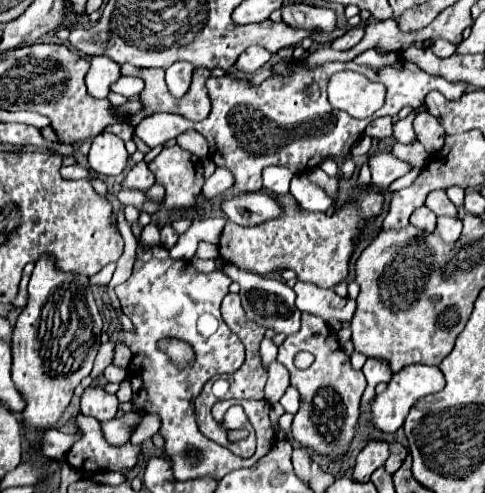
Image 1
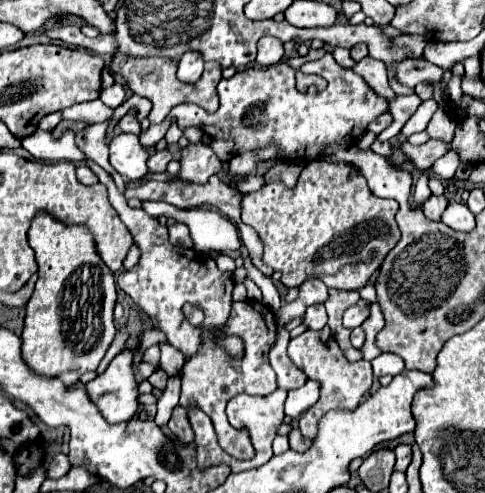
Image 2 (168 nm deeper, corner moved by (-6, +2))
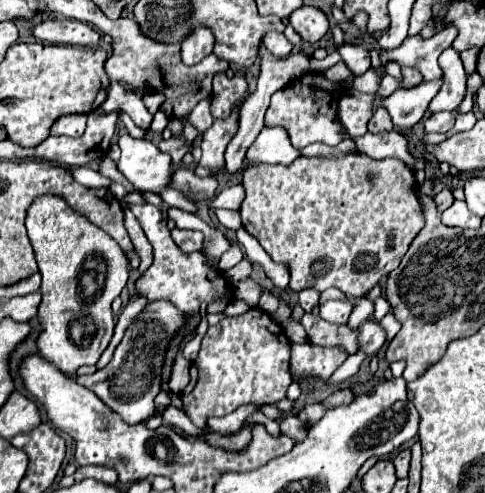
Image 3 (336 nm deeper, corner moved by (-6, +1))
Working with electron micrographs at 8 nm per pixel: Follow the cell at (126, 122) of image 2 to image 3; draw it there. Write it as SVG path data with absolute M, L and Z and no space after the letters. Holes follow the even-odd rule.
M112 82L106 98L108 110L124 110L132 116L132 120L142 128L148 130L152 124L152 114L146 110L142 94L138 90L132 90L124 86L122 82Z

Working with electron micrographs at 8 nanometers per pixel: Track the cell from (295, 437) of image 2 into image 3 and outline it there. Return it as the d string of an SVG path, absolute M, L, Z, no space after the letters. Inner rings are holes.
M296 414L284 416L284 418L280 420L280 430L282 430L282 434L294 438L296 442L304 440L304 436L306 436L306 432L308 432Z

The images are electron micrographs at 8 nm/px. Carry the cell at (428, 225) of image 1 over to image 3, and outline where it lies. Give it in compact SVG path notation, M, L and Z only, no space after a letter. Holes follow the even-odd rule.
M446 186L446 188L442 188L442 190L436 194L434 202L438 204L438 212L444 212L444 210L446 210L446 208L450 208L450 206L452 206L452 202L454 202L452 190L450 190L448 186Z

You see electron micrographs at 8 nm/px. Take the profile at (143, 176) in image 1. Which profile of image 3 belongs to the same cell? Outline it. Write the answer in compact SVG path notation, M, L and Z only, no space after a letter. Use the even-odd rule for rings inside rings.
M172 136L170 140L162 140L158 146L160 146L162 152L168 152L168 154L172 156L172 164L174 164L174 168L176 168L176 166L180 166L184 154L190 152L190 146L186 146L186 144L188 144L188 142L186 142L182 136Z

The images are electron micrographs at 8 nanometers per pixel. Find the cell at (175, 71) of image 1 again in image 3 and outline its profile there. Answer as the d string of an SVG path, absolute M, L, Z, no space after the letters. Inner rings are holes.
M200 26L200 28L192 30L192 34L188 34L188 38L184 38L184 42L182 42L182 62L186 66L194 66L204 56L208 56L212 52L212 48L214 48L212 30L208 30L206 26Z

